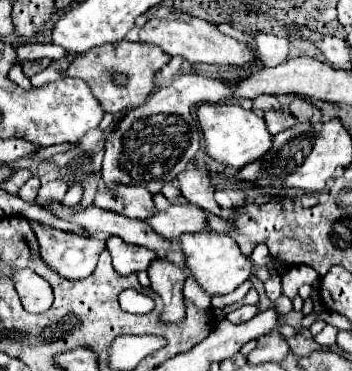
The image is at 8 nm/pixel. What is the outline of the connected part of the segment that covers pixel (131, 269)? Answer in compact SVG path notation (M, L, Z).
M110 237L106 241L106 249L112 255L114 269L118 273L122 273L122 275L146 271L148 265L150 265L150 261L156 257L154 251L146 251L146 247L126 245L120 237Z

